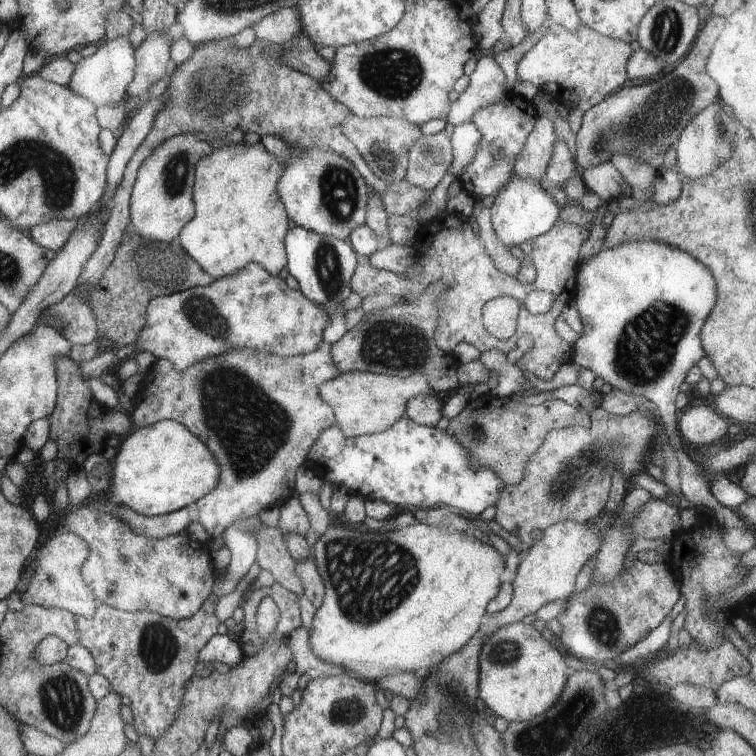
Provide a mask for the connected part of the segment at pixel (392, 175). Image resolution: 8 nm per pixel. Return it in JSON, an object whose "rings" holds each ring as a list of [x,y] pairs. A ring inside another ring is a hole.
{"rings":[[[351,114],[349,118],[345,118],[341,128],[343,128],[345,136],[357,146],[357,150],[361,152],[361,158],[365,158],[371,172],[389,184],[405,178],[407,164],[409,164],[409,150],[419,138],[423,138],[423,134],[419,132],[419,126],[409,124],[405,120],[395,120],[395,118],[363,120],[363,118]]]}

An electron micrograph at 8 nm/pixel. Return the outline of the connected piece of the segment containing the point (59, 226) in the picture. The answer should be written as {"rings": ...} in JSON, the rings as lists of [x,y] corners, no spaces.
{"rings":[[[83,218],[73,220],[73,222],[51,220],[51,222],[45,222],[41,226],[35,226],[33,230],[29,230],[29,234],[31,234],[33,242],[37,242],[39,246],[43,246],[43,248],[47,248],[47,250],[57,254],[67,244],[69,236],[77,230],[79,222],[83,222]]]}

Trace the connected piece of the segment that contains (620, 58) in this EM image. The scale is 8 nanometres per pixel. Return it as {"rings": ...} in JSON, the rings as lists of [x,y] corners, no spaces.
{"rings":[[[547,24],[547,34],[543,34],[543,38],[539,38],[517,62],[517,78],[533,84],[539,92],[555,98],[555,102],[563,106],[571,104],[585,112],[623,88],[627,80],[625,66],[631,54],[633,50],[629,44],[605,38],[585,24],[575,32],[557,24]]]}

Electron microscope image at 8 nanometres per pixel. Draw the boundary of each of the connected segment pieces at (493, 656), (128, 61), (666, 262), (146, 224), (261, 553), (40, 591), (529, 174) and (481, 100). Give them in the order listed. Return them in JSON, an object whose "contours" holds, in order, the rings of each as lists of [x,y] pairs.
{"contours":[[[[513,622],[497,628],[485,636],[479,652],[479,682],[477,700],[481,708],[489,708],[489,714],[501,716],[509,722],[529,722],[543,714],[561,696],[567,676],[573,668],[563,664],[563,652],[559,646],[549,644],[533,628],[533,624]]],[[[103,38],[99,44],[99,50],[89,56],[81,58],[75,64],[73,76],[67,82],[67,88],[75,92],[81,98],[87,98],[93,106],[103,108],[103,106],[117,106],[127,98],[127,88],[135,78],[135,48],[131,46],[129,38]]],[[[625,242],[617,248],[603,250],[595,254],[593,258],[579,262],[577,276],[575,276],[575,308],[579,312],[579,320],[583,324],[583,334],[577,338],[577,342],[571,346],[571,362],[587,368],[599,376],[605,384],[609,384],[613,390],[621,390],[625,394],[633,394],[641,402],[649,402],[655,406],[659,420],[665,430],[665,438],[671,444],[671,448],[677,454],[679,460],[679,490],[685,496],[685,500],[693,506],[707,508],[717,524],[723,530],[731,528],[745,528],[745,520],[735,514],[735,510],[721,506],[715,496],[711,496],[711,484],[705,480],[705,468],[697,462],[691,462],[691,458],[685,454],[683,444],[679,440],[677,430],[677,394],[679,384],[685,382],[687,372],[705,358],[705,350],[701,344],[701,328],[705,320],[709,318],[715,300],[717,300],[717,284],[713,274],[705,264],[701,264],[697,258],[681,252],[679,248],[657,244],[657,242]]],[[[195,134],[173,136],[153,150],[153,154],[141,164],[131,194],[129,222],[135,234],[147,238],[147,242],[169,244],[177,240],[177,234],[193,218],[195,212],[191,200],[195,164],[199,158],[207,158],[211,152],[213,152],[211,144],[199,140]]],[[[261,526],[255,532],[257,540],[257,556],[259,556],[259,566],[261,570],[267,570],[277,584],[281,584],[285,590],[301,596],[303,594],[303,584],[295,572],[297,562],[289,556],[283,540],[283,532],[277,528],[267,528]]],[[[55,532],[47,542],[39,548],[37,554],[37,568],[29,578],[27,590],[19,594],[23,606],[43,606],[43,608],[57,608],[67,610],[77,618],[93,618],[97,612],[97,598],[95,592],[85,582],[81,570],[85,560],[89,558],[89,544],[71,532]]],[[[537,116],[537,122],[527,136],[527,142],[515,160],[515,174],[523,180],[535,180],[543,182],[547,166],[553,156],[553,148],[557,144],[555,124],[551,118]]],[[[477,56],[477,66],[469,76],[469,88],[459,94],[457,102],[449,106],[447,126],[467,124],[475,112],[493,106],[507,96],[505,78],[501,68],[495,64],[493,56]]]]}

